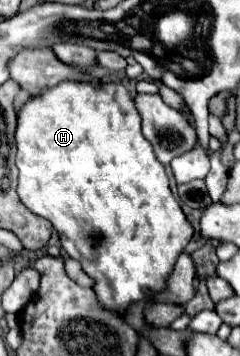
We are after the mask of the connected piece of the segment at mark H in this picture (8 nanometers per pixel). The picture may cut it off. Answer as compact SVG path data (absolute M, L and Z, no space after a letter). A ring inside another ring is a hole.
M62 81L60 85L42 91L42 95L34 97L32 101L28 101L20 111L18 111L18 129L16 129L16 143L18 143L18 155L16 155L16 167L20 169L20 177L18 177L18 195L22 199L22 203L34 211L36 215L48 219L52 223L52 227L56 229L58 237L60 237L60 247L64 249L64 253L72 259L76 259L84 273L88 273L88 277L94 279L94 293L96 299L100 303L102 309L116 313L118 317L122 317L126 313L126 309L138 301L146 301L146 303L156 303L154 297L150 295L158 295L162 293L162 289L166 289L166 279L170 275L170 271L174 269L174 261L178 259L178 255L184 251L184 247L190 243L194 229L190 225L190 221L186 219L182 207L178 205L178 201L174 199L170 185L168 185L168 177L164 171L164 165L154 157L154 149L150 145L150 141L142 135L140 129L140 117L138 111L134 107L132 97L128 95L128 91L122 85L102 85L98 91L92 85L86 83L76 83L76 81Z

